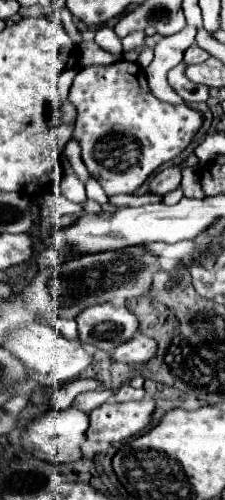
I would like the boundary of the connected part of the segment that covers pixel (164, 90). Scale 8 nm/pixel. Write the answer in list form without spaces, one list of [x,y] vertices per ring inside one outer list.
[[[188,25],[184,31],[180,31],[176,37],[164,37],[156,47],[154,47],[154,59],[146,69],[146,77],[148,77],[148,85],[152,89],[152,93],[168,103],[184,103],[174,89],[168,85],[166,81],[166,73],[176,67],[182,61],[182,53],[184,49],[188,49],[190,45],[194,45],[196,41],[196,27]]]

